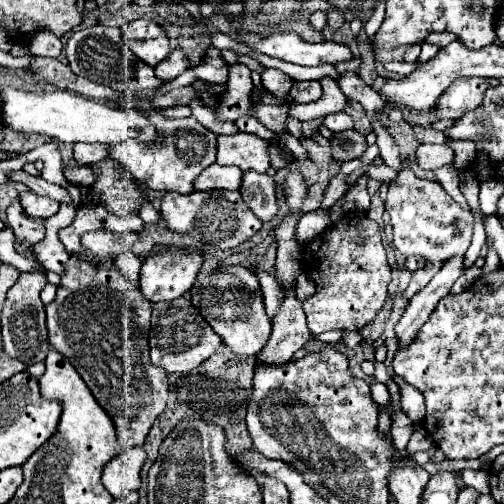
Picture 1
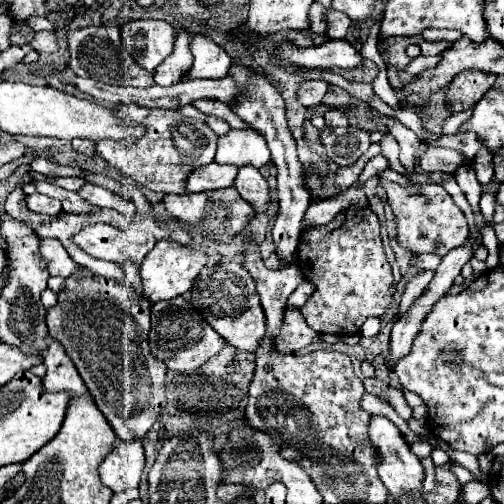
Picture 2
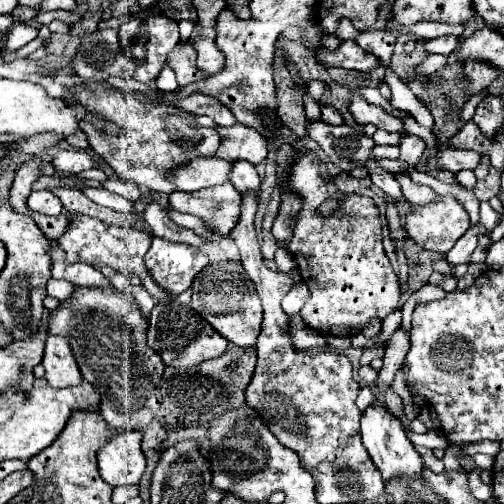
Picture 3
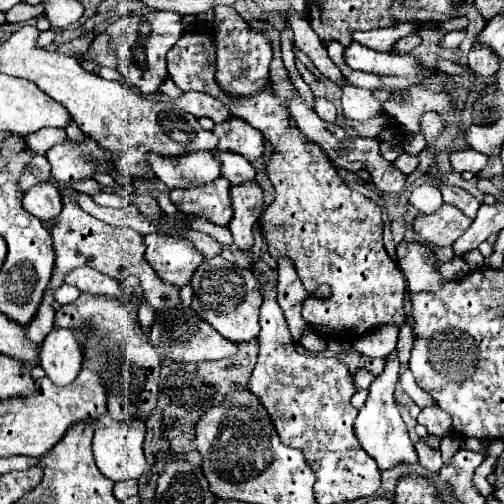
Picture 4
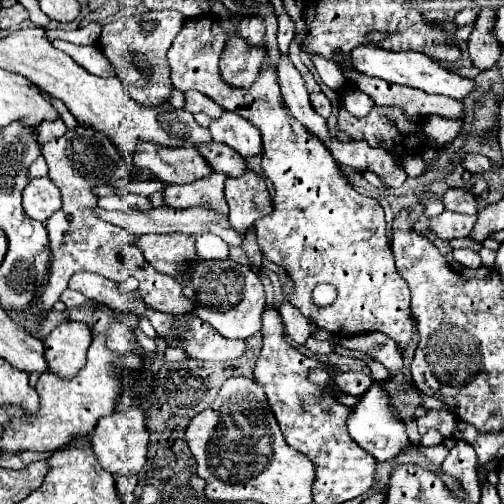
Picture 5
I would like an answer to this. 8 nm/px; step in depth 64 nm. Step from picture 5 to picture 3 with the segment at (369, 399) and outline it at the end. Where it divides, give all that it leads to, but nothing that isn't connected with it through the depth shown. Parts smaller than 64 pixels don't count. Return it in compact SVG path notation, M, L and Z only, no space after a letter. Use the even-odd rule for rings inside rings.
M400 326L394 336L390 338L388 346L386 346L386 354L384 354L384 366L378 372L378 382L384 386L390 386L394 374L400 370L406 354L410 348L410 334ZM382 404L370 406L364 412L360 424L362 424L362 440L364 440L364 446L366 446L368 454L372 456L374 466L382 474L384 482L390 482L390 480L400 478L400 476L420 476L422 474L424 462L422 462L420 454L414 450L414 446L410 444L410 440L406 438L404 430L402 430L402 422L396 416L390 416L382 408Z

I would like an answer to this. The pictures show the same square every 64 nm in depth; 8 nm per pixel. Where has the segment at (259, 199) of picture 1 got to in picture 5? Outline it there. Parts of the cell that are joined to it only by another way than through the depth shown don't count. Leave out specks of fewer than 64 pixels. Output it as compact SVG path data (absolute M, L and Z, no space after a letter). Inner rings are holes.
M200 144L200 154L212 164L212 168L216 172L226 174L228 178L238 178L242 174L248 172L246 160L232 148L228 148L226 144Z

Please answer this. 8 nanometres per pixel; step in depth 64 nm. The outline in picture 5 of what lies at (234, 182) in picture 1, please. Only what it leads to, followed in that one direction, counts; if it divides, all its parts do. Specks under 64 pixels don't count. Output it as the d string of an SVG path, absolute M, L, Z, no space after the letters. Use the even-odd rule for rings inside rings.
M152 142L138 144L134 164L150 170L164 184L188 184L214 172L196 148L160 148Z

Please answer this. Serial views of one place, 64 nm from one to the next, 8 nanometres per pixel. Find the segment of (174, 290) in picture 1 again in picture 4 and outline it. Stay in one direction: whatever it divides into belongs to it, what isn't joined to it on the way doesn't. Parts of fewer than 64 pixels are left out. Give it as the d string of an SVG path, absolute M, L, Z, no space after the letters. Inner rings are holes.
M148 234L146 244L146 262L156 270L156 274L178 288L186 286L204 262L204 256L194 248L194 244L182 236L164 236Z

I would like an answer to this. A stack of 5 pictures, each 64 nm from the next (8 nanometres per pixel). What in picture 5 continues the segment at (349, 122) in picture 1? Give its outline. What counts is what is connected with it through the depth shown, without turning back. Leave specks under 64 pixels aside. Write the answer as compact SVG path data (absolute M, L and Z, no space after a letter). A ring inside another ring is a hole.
M318 92L318 94L310 94L310 102L312 102L312 108L314 108L322 118L328 118L328 116L330 116L330 112L332 112L332 104L330 104L330 100L328 100L322 92Z

